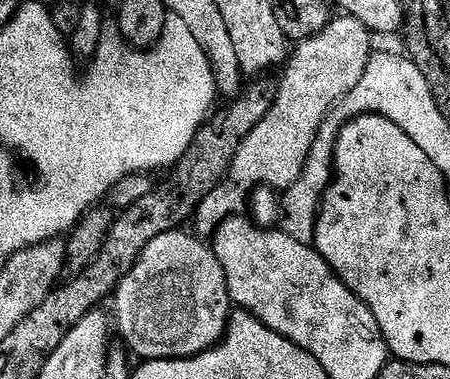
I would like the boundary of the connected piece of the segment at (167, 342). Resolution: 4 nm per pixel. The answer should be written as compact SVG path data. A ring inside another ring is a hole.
M185 229L159 233L159 237L155 237L155 241L151 241L145 246L143 253L135 261L133 268L127 273L127 277L121 279L121 284L117 287L115 298L112 300L112 303L114 309L117 310L117 319L115 315L116 334L117 331L121 334L122 340L120 339L120 342L124 344L134 356L137 354L139 357L138 360L141 361L148 361L151 359L189 359L192 355L210 351L211 348L216 346L217 343L220 343L221 338L225 336L225 330L229 324L229 317L231 314L231 300L229 297L229 290L227 289L227 277L225 276L223 265L219 265L217 254L213 252L213 248L208 242L202 241L196 234L190 233Z

